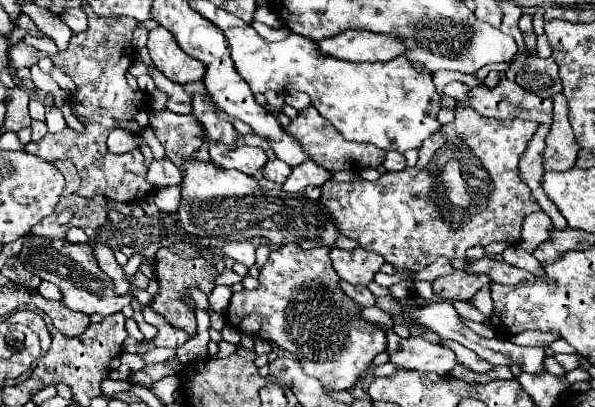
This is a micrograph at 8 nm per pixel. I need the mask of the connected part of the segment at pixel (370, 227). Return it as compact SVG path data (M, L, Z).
M456 107L456 119L422 143L420 151L424 151L424 159L418 159L416 167L386 172L378 181L360 179L338 183L328 179L321 187L320 201L332 211L342 235L358 241L366 251L382 253L386 263L396 269L420 271L438 255L464 259L466 251L476 245L488 245L494 241L516 243L522 233L524 217L540 211L540 205L532 199L530 187L518 173L518 159L526 151L536 129L538 125L534 121L488 119L470 107Z

